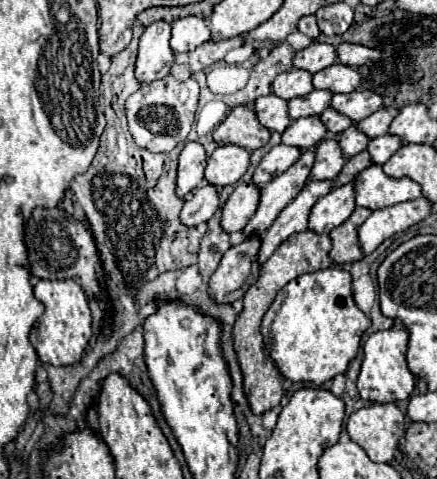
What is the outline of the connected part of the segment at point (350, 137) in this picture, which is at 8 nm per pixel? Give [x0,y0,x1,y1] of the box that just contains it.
[339,122,369,158]

